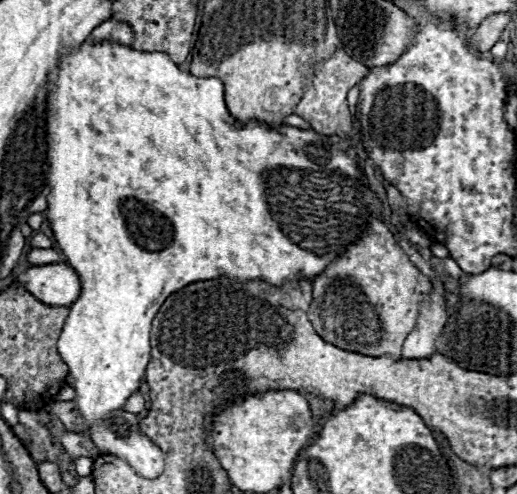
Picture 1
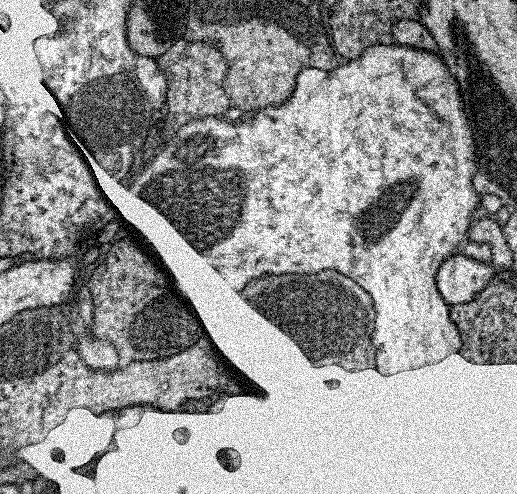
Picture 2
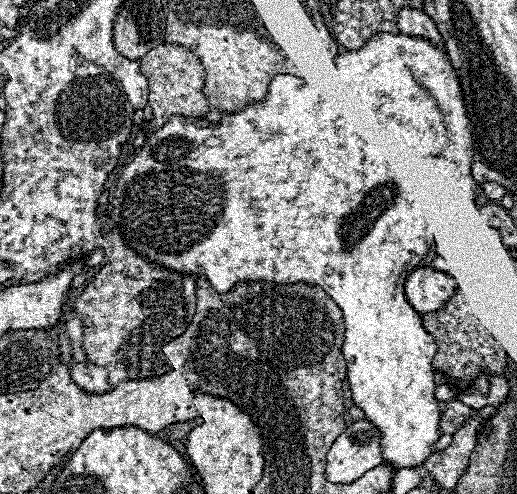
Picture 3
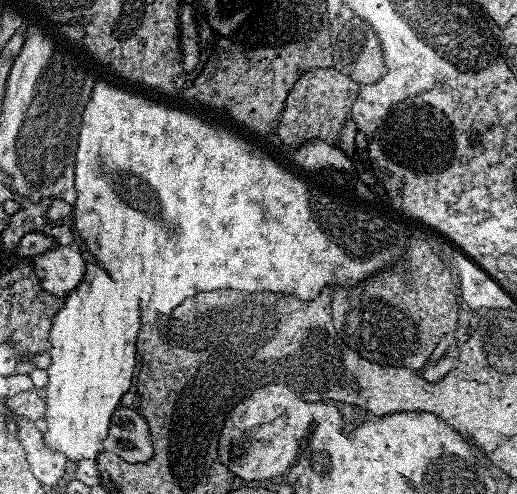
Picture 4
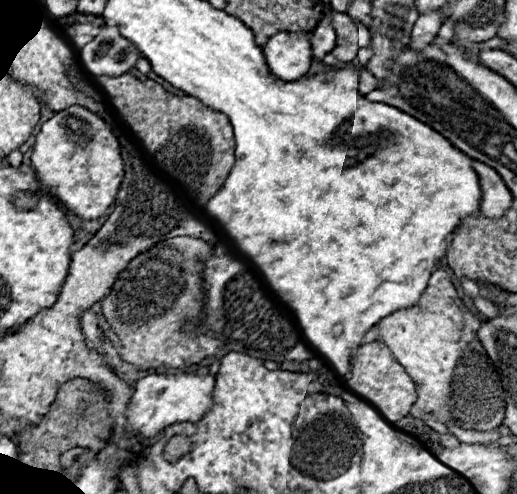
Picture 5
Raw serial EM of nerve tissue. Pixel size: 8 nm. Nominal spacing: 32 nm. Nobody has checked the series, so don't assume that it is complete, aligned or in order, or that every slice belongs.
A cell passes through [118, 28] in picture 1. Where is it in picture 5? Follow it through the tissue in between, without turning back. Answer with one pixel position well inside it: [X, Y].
[495, 198]

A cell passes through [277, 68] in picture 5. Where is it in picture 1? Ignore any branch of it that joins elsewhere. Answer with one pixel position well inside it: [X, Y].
[57, 285]

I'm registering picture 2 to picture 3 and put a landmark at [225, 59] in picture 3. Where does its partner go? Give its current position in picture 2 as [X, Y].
[252, 50]

